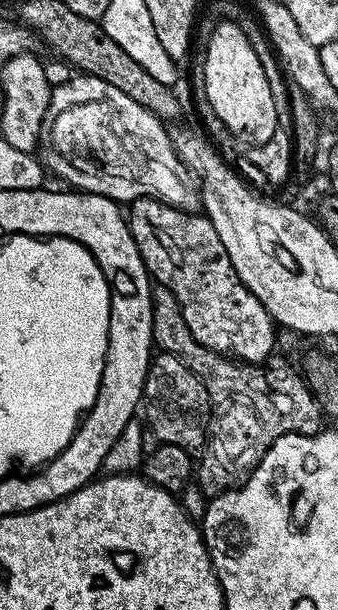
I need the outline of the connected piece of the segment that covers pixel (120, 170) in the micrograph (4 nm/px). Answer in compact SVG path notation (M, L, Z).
M95 78L88 84L78 84L76 88L88 88L88 94L84 94L82 90L82 96L78 96L78 98L84 98L84 102L68 104L68 108L64 110L60 108L48 110L48 116L54 116L54 118L47 118L42 130L46 140L62 142L62 150L66 150L68 154L84 152L84 158L86 158L86 154L90 156L92 148L98 148L96 152L98 152L100 164L96 166L100 172L94 172L92 176L92 170L84 170L83 193L101 194L102 197L111 198L117 204L131 204L137 198L156 198L159 202L179 210L196 212L201 209L200 187L197 179L192 177L186 164L176 155L176 150L172 147L171 133L167 129L164 131L165 123L161 119L146 108L142 108L142 104L130 100L126 92L118 92L114 84L106 84L106 80Z

